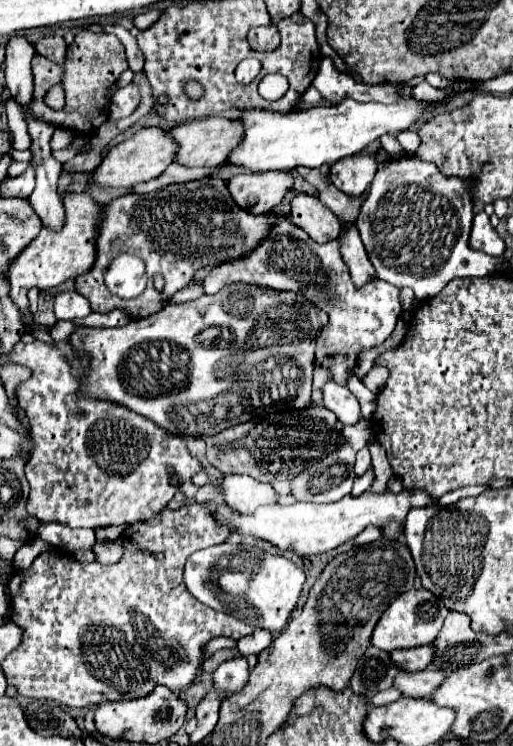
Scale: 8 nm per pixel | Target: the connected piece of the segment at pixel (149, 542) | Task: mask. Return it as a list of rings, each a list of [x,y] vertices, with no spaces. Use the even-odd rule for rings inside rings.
[[[192,503],[192,505],[182,505],[178,511],[172,511],[172,509],[166,509],[160,517],[156,517],[156,521],[146,521],[146,523],[134,523],[130,527],[124,529],[122,533],[122,539],[126,543],[134,543],[138,547],[136,553],[130,553],[130,551],[124,551],[124,555],[120,557],[118,563],[114,565],[100,565],[96,561],[92,563],[82,563],[70,555],[64,555],[64,553],[58,553],[56,549],[50,549],[42,555],[38,555],[34,559],[34,563],[28,567],[28,569],[20,569],[20,571],[14,571],[10,581],[8,581],[8,593],[10,593],[10,603],[12,603],[12,613],[10,613],[10,621],[16,623],[20,629],[22,629],[22,641],[18,645],[18,649],[14,649],[4,661],[2,661],[2,669],[6,673],[6,679],[10,685],[16,685],[18,687],[18,693],[22,697],[32,697],[32,699],[52,699],[52,701],[58,701],[66,707],[72,707],[72,709],[80,709],[80,707],[96,707],[96,705],[102,705],[104,701],[132,701],[132,699],[140,699],[140,697],[146,697],[154,691],[156,685],[166,685],[168,689],[172,691],[184,691],[188,689],[198,673],[200,673],[200,667],[204,663],[204,647],[210,639],[214,637],[236,637],[236,639],[242,639],[246,635],[252,635],[254,627],[242,623],[240,619],[232,617],[232,615],[226,615],[226,613],[218,613],[214,609],[210,609],[208,605],[196,601],[184,581],[182,581],[182,571],[184,571],[184,563],[186,559],[198,551],[198,549],[206,549],[206,547],[212,547],[212,545],[218,545],[218,543],[224,543],[230,535],[228,531],[230,527],[228,525],[222,525],[218,523],[218,519],[214,517],[214,513],[210,511],[208,503]],[[156,553],[164,553],[166,557],[162,561],[156,559]]]

